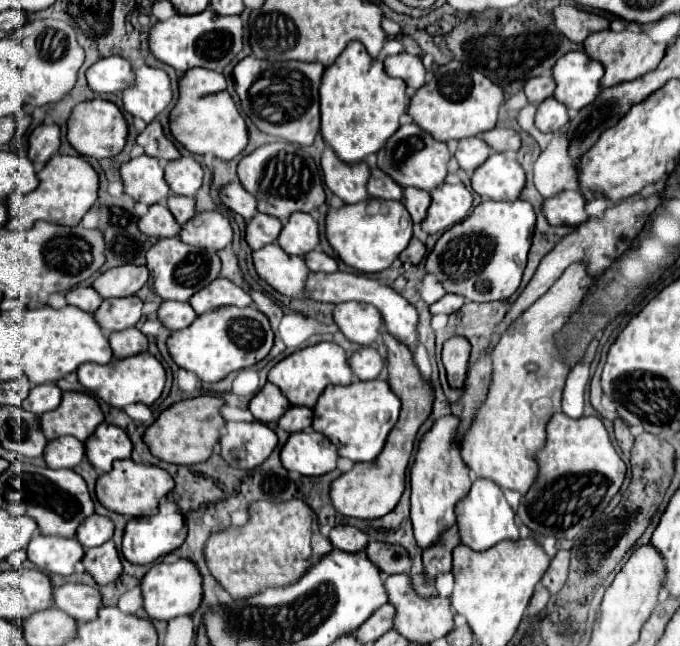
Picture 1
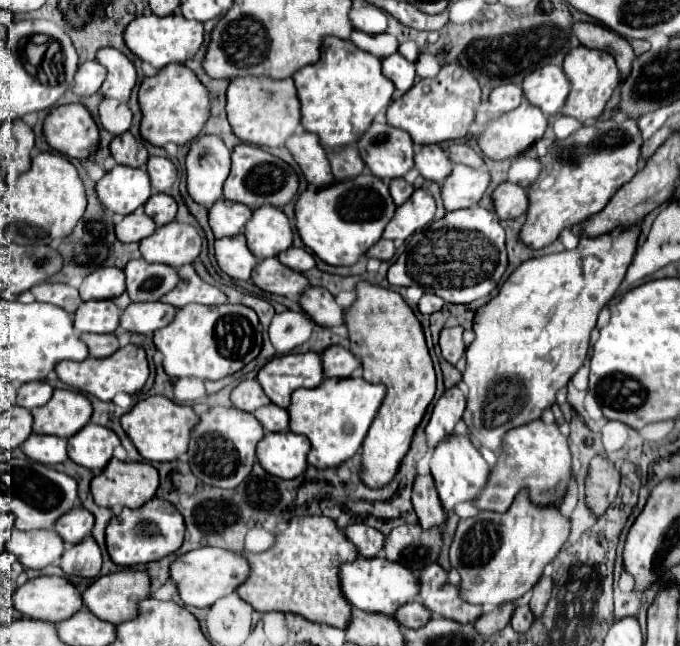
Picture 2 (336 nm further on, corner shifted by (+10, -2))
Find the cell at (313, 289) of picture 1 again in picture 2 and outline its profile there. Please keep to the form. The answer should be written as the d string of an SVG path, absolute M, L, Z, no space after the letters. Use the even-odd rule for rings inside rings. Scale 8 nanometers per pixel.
M265 258L257 264L257 268L253 268L251 280L257 288L271 292L271 294L281 294L281 296L289 296L289 298L297 298L307 286L307 278L301 272L289 270L287 266L283 266L281 262L277 262L277 258Z

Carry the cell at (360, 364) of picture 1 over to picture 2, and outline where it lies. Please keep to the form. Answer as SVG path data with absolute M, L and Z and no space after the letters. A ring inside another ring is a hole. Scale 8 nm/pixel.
M329 346L321 354L321 366L325 378L349 378L359 374L361 362L343 346Z

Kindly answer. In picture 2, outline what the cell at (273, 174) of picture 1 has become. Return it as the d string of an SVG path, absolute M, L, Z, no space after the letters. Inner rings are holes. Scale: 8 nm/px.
M239 144L235 146L233 154L231 154L233 166L231 166L231 174L225 180L225 198L233 200L233 202L241 202L245 206L249 206L251 210L263 206L263 204L271 204L271 206L285 206L295 194L297 194L297 174L293 172L293 168L289 164L285 164L283 160L279 160L277 156L251 146L251 144Z

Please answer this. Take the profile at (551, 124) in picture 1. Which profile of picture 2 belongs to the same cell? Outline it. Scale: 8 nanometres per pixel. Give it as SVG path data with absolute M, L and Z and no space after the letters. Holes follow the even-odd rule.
M525 100L515 110L509 110L505 114L495 116L487 124L487 128L477 136L477 146L483 152L483 156L487 156L491 160L507 160L507 158L519 156L529 146L533 146L537 140L541 140L545 130L547 130L547 118L543 116L541 110L537 110L537 106L533 106Z

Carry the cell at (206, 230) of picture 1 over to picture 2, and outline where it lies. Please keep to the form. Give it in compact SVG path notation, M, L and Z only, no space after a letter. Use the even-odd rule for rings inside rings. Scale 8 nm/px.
M169 222L165 226L159 226L153 236L141 242L141 256L147 262L181 268L199 256L201 244L203 240L193 226Z

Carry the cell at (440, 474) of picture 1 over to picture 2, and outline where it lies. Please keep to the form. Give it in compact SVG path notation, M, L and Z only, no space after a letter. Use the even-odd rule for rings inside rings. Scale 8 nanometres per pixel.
M455 384L451 388L447 388L433 406L431 420L425 428L431 448L455 432L455 424L461 420L463 410L465 410L465 394Z

